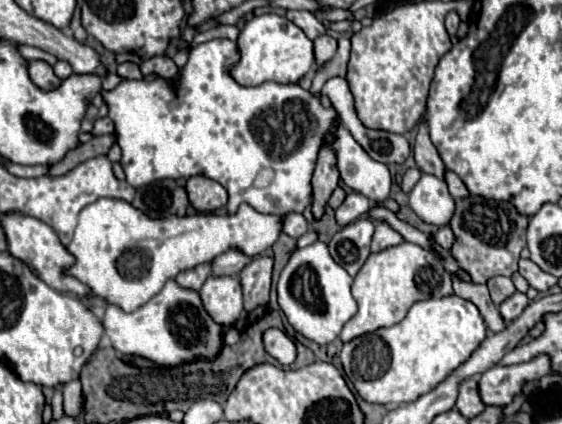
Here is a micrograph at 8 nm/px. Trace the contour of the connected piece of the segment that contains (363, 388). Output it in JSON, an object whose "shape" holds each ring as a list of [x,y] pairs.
{"shape":[[[452,294],[414,302],[400,324],[378,328],[346,342],[340,358],[348,380],[366,402],[404,404],[438,386],[438,382],[470,358],[484,338],[486,328],[478,308]]]}

